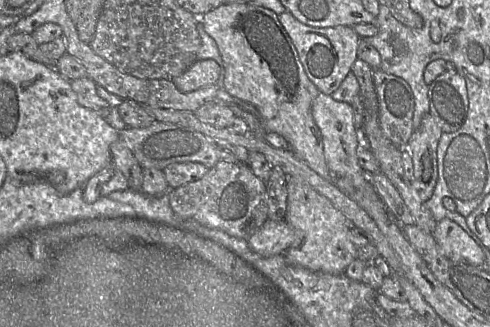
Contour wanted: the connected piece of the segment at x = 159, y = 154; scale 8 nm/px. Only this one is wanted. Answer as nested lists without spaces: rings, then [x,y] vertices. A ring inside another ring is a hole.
[[[155,122],[147,128],[125,128],[121,131],[121,138],[133,153],[142,168],[164,170],[173,163],[197,162],[214,167],[222,161],[219,147],[204,134],[186,126]]]

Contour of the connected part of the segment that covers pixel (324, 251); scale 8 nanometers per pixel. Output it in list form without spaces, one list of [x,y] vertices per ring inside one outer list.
[[[297,176],[288,177],[288,207],[286,222],[294,232],[294,240],[285,252],[288,264],[315,272],[343,274],[357,258],[350,239],[351,221],[333,203]]]

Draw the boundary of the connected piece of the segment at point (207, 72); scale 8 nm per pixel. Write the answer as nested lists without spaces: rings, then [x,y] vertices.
[[[197,60],[182,75],[171,81],[182,92],[188,93],[202,87],[215,85],[220,74],[220,66],[213,60]]]

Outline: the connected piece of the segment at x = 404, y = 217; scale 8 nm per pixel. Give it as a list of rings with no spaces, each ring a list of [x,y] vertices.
[[[381,171],[379,173],[368,174],[368,176],[394,218],[401,225],[415,224],[408,206],[389,178]]]

